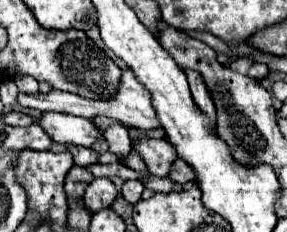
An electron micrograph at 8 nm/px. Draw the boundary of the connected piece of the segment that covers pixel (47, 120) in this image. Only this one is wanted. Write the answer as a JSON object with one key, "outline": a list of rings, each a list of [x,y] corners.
{"outline":[[[42,113],[38,123],[54,143],[90,147],[100,137],[100,131],[90,119],[74,117],[68,113]]]}

